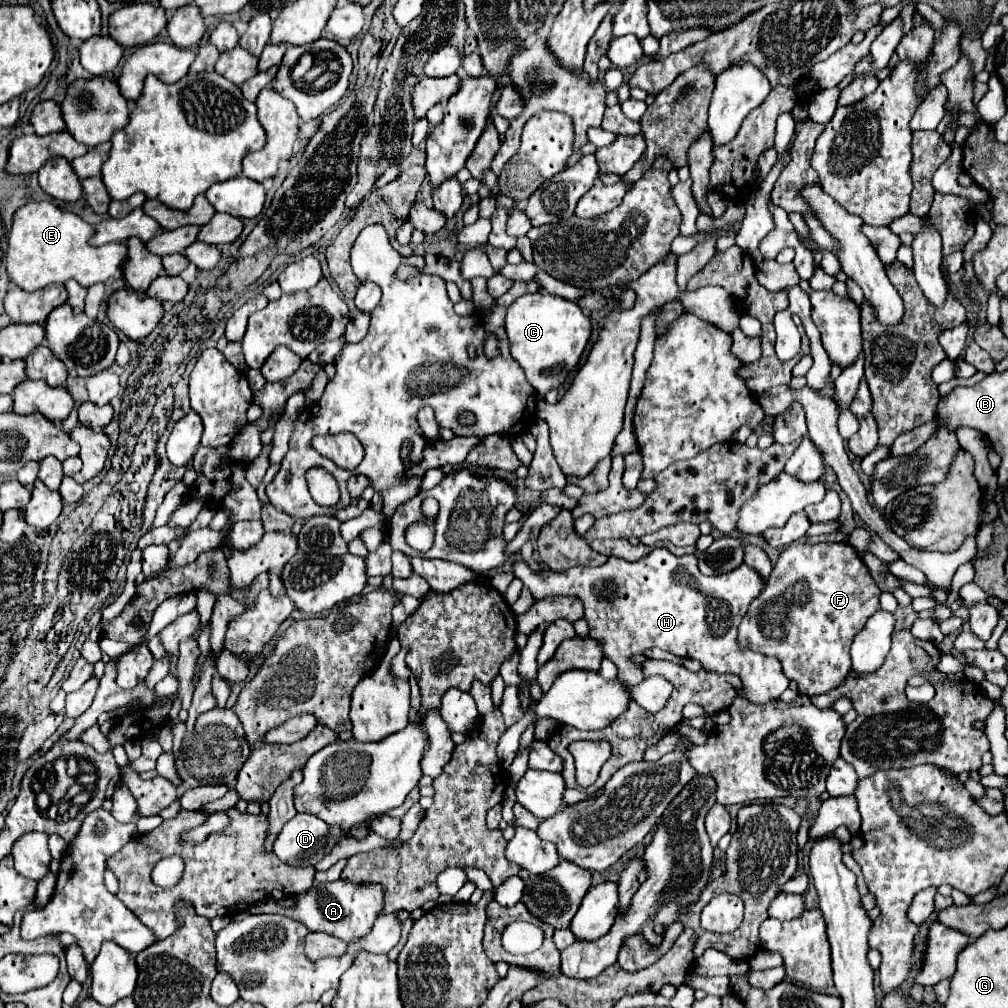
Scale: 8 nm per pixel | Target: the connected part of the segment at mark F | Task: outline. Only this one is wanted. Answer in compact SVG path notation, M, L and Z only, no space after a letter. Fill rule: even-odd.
M797 541L789 545L769 575L765 589L751 601L749 611L745 613L739 625L737 645L743 651L757 651L763 655L773 655L783 665L785 675L797 683L799 693L803 695L821 695L843 683L851 669L849 645L863 629L867 619L879 611L879 587L875 585L867 565L861 561L861 555L847 543L803 543Z

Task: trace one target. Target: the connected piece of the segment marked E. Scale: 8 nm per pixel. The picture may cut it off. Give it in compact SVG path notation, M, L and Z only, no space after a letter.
M31 201L17 209L13 215L7 249L7 275L19 289L29 293L53 283L65 283L67 279L75 279L83 287L107 281L121 271L121 265L127 257L127 247L123 243L105 243L101 247L91 247L87 245L91 233L93 227L79 215L63 211L47 201Z

